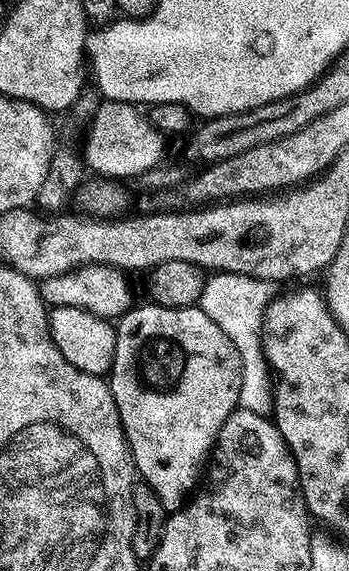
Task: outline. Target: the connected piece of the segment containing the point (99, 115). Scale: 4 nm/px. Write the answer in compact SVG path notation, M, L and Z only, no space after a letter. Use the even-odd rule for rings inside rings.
M105 100L98 105L88 123L89 139L85 142L85 150L83 149L86 167L94 175L114 180L133 180L163 162L166 157L166 139L149 123L148 117L137 110L140 109L131 102Z

